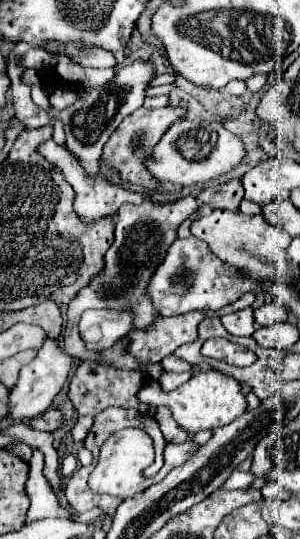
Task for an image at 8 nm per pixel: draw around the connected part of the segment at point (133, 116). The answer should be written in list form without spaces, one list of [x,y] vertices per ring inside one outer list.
[[[168,107],[168,109],[136,109],[124,121],[118,125],[118,129],[112,133],[108,143],[104,145],[104,161],[122,177],[122,181],[130,181],[140,187],[156,187],[156,179],[144,169],[142,161],[148,157],[150,149],[158,143],[162,133],[178,119],[182,119],[184,109]]]

